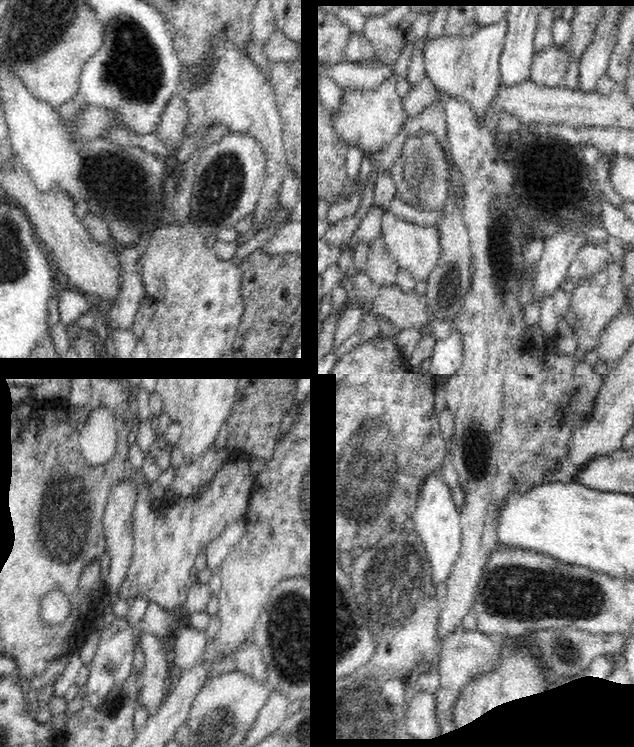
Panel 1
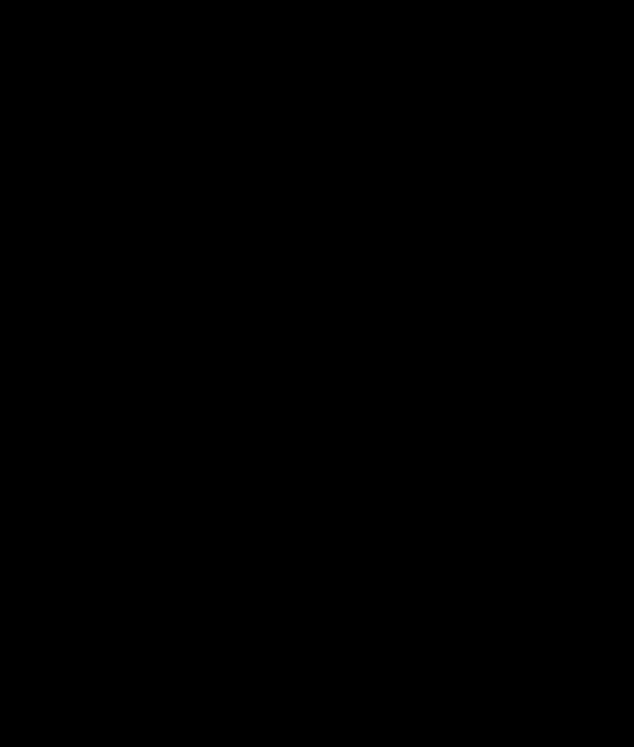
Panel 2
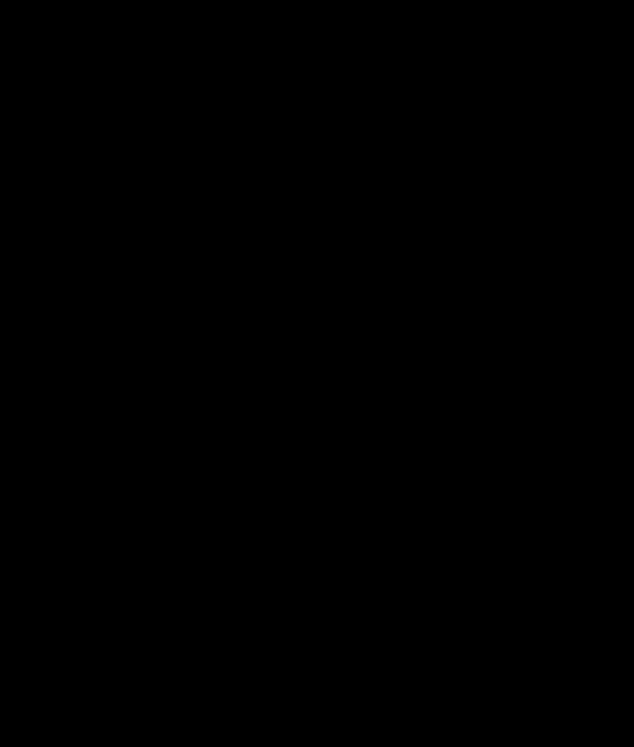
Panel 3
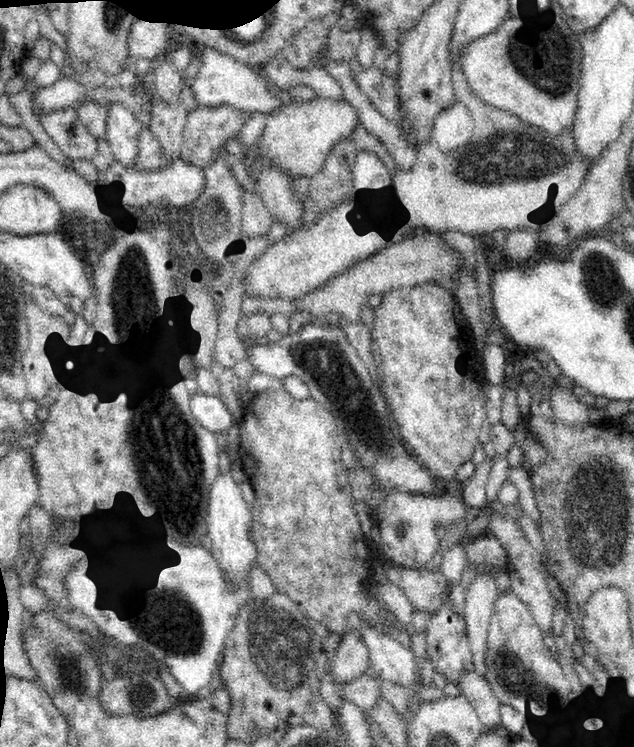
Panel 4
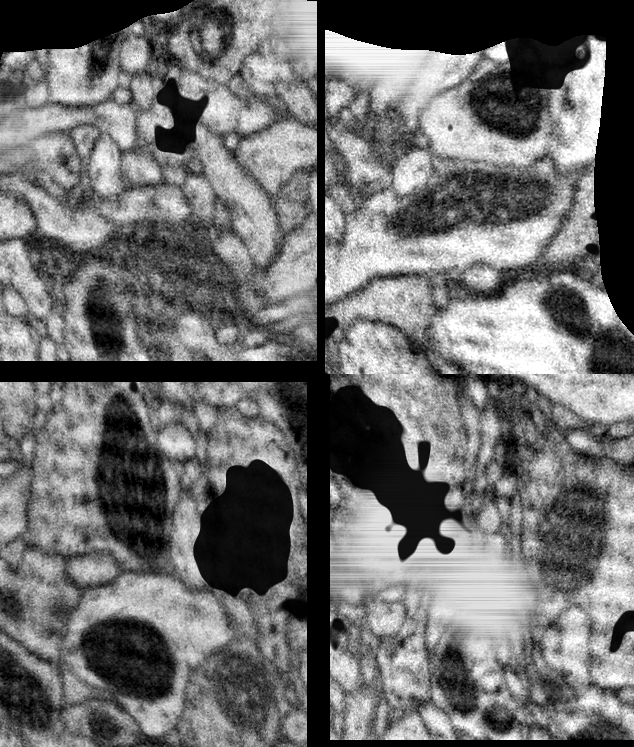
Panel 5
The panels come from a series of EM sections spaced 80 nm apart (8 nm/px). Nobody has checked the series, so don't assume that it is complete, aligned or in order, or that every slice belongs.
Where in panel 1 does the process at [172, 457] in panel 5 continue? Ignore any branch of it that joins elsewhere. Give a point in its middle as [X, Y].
[447, 355]

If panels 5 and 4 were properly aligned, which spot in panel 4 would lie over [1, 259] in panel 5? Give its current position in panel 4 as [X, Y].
[36, 250]

